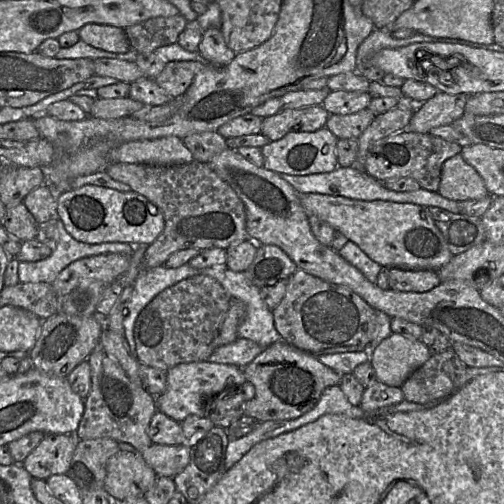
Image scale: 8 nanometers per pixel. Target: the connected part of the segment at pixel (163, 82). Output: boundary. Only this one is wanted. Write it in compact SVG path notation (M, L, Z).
M200 58L195 61L170 61L154 80L172 98L180 98L187 92L204 63Z

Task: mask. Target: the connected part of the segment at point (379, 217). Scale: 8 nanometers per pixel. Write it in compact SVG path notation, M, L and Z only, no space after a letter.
M299 193L299 200L308 216L315 215L329 223L382 267L438 271L453 256L427 206L385 200L364 201L319 193Z

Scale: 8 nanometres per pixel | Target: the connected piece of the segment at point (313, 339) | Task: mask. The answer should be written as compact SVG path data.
M298 268L289 277L286 294L272 310L274 324L283 339L295 348L311 353L341 346L367 346L374 339L377 325L376 310L350 288L327 282Z

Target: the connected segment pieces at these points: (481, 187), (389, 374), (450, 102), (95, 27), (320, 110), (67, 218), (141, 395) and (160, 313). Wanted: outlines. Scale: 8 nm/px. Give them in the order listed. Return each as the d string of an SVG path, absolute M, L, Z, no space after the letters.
M461 154L444 162L437 192L455 201L481 199L489 195L481 175Z
M392 332L372 351L370 363L379 382L399 387L432 355L421 340Z
M438 91L431 99L417 104L415 113L403 131L428 134L433 128L451 125L465 114L471 95L473 94L450 95Z
M89 23L78 30L84 42L112 53L126 53L131 45L123 28L110 24Z
M322 105L286 109L262 118L261 133L276 141L289 132L315 132L326 126L330 114Z
M91 184L70 189L57 198L57 217L77 241L89 244L122 242L132 245L151 244L164 229L162 211L143 195L121 192Z
M99 347L86 360L91 370L91 388L84 399L85 410L76 430L80 440L110 438L127 443L142 453L152 441L148 435L151 418L157 411L155 397L132 381L124 370Z
M201 274L166 288L141 310L135 320L133 336L137 360L165 372L178 364L208 361L218 347L216 338L227 315L230 298L216 279Z

